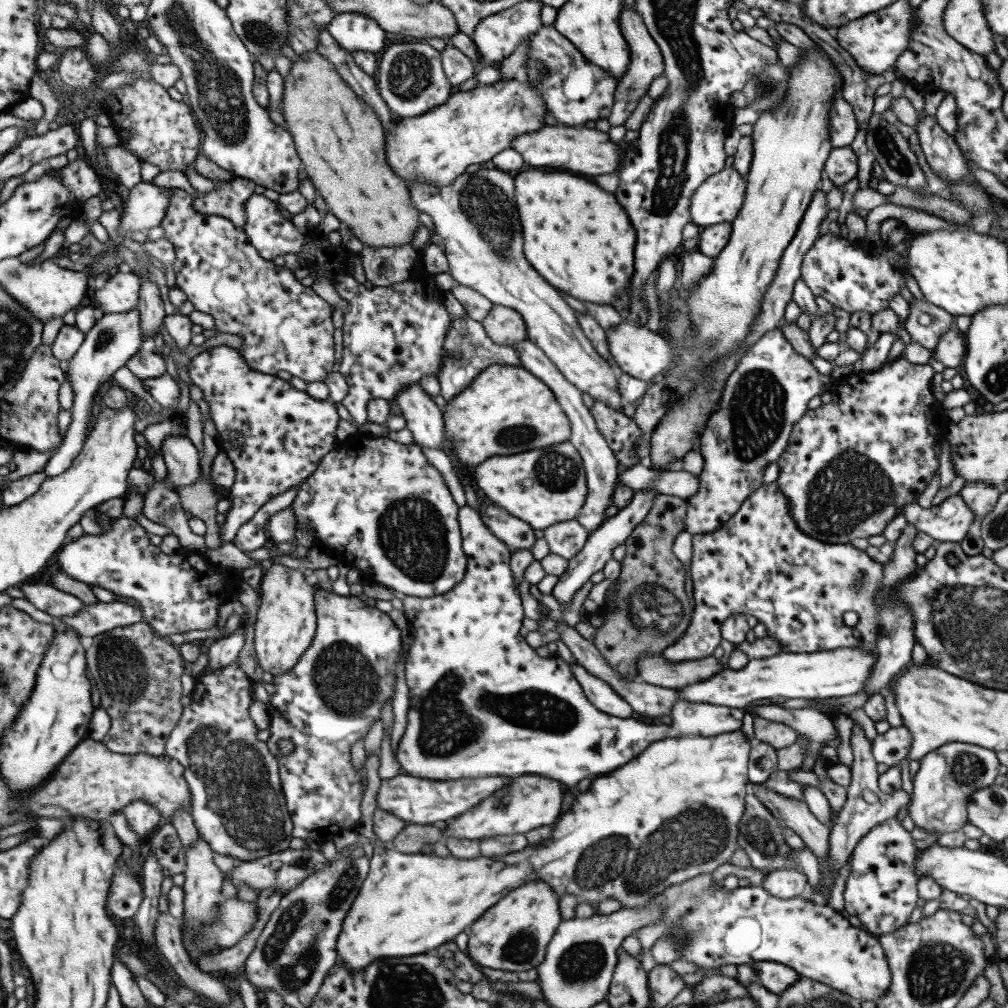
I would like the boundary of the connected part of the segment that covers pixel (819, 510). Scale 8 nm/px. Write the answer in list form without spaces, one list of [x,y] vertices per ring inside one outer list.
[[[898,358],[888,363],[884,363],[882,368],[872,372],[859,372],[845,375],[836,378],[830,384],[829,392],[832,395],[832,401],[827,404],[822,403],[815,410],[807,410],[806,415],[802,416],[790,433],[788,446],[784,452],[778,457],[777,464],[779,475],[777,478],[778,488],[780,492],[788,498],[790,504],[790,514],[794,518],[798,528],[806,533],[810,538],[816,538],[820,542],[826,544],[846,544],[851,543],[856,538],[868,538],[868,536],[880,535],[886,525],[898,515],[904,513],[904,505],[917,502],[918,496],[924,492],[933,475],[938,473],[938,457],[935,452],[935,444],[943,442],[948,436],[948,425],[950,419],[944,411],[944,406],[941,404],[931,390],[931,383],[934,372],[932,365],[926,363],[912,364],[906,358]]]

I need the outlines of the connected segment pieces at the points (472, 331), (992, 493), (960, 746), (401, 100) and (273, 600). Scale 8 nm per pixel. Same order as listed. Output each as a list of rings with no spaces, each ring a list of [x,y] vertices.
[[[468,316],[452,318],[450,330],[444,338],[444,352],[448,355],[442,358],[442,366],[440,366],[437,377],[441,388],[439,394],[445,398],[446,402],[450,402],[454,396],[458,396],[462,390],[466,390],[466,387],[470,386],[470,382],[491,364],[500,363],[503,365],[520,365],[522,367],[522,360],[518,356],[516,347],[507,347],[494,343],[488,337],[482,323],[472,320]]]
[[[966,482],[961,489],[962,500],[970,506],[974,512],[974,522],[980,522],[986,515],[990,514],[997,503],[1002,489],[986,484],[986,482]]]
[[[964,742],[946,743],[945,746],[926,754],[914,776],[914,795],[908,805],[906,823],[926,830],[929,835],[961,830],[967,823],[966,801],[972,793],[994,783],[1002,768],[996,753],[986,748]]]
[[[421,42],[395,43],[379,54],[375,75],[380,96],[399,118],[414,118],[442,106],[456,90],[442,68],[441,52]]]
[[[282,563],[266,564],[260,584],[258,616],[255,624],[255,659],[259,671],[266,670],[273,676],[294,667],[310,647],[317,630],[316,584],[299,569],[288,568]]]

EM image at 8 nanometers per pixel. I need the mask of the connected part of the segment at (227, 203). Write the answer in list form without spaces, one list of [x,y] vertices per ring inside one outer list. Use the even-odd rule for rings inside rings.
[[[236,177],[230,182],[222,182],[212,192],[194,198],[193,210],[203,216],[222,216],[234,221],[236,227],[244,228],[246,214],[243,206],[253,196],[257,185],[250,180]]]

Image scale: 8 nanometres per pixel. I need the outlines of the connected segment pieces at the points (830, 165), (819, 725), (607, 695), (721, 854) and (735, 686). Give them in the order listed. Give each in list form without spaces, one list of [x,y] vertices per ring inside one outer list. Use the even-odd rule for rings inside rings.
[[[850,146],[834,148],[828,155],[823,171],[835,187],[842,188],[859,172],[857,156]]]
[[[776,704],[757,705],[752,709],[751,716],[760,716],[760,718],[770,720],[770,722],[786,724],[797,733],[808,737],[810,744],[807,758],[800,767],[804,771],[813,770],[816,753],[822,749],[822,744],[825,744],[826,741],[829,741],[828,744],[832,744],[838,734],[830,715],[810,707],[788,709],[781,708]]]
[[[576,662],[570,669],[584,690],[587,700],[598,710],[618,718],[630,718],[636,715],[631,704],[624,701],[606,682],[588,674],[586,668],[582,668]]]
[[[741,729],[732,732],[722,732],[714,736],[700,736],[700,735],[682,735],[679,737],[666,737],[665,739],[658,740],[650,744],[646,751],[643,751],[639,756],[636,756],[630,763],[624,764],[624,767],[614,770],[614,772],[608,772],[604,776],[592,779],[592,782],[588,789],[584,792],[575,791],[573,801],[568,804],[567,808],[561,812],[559,818],[552,824],[552,836],[542,840],[540,844],[530,844],[520,850],[520,852],[512,852],[512,854],[506,854],[506,856],[496,856],[496,858],[486,858],[486,856],[478,856],[478,860],[462,860],[462,858],[456,858],[454,856],[439,857],[436,854],[429,853],[401,853],[395,848],[386,849],[383,845],[383,841],[378,839],[376,836],[372,836],[372,818],[370,816],[364,816],[364,834],[368,834],[368,840],[374,842],[373,856],[370,859],[369,871],[367,877],[361,886],[361,890],[355,897],[355,900],[350,905],[350,909],[344,917],[344,923],[342,923],[342,929],[338,933],[338,939],[336,939],[336,952],[338,952],[338,961],[344,964],[344,968],[348,968],[348,972],[356,974],[356,972],[362,972],[366,970],[374,960],[378,958],[390,958],[390,956],[396,957],[407,957],[419,954],[428,953],[435,948],[441,947],[442,944],[453,941],[458,934],[464,930],[468,930],[471,924],[480,918],[488,908],[496,904],[498,900],[505,897],[506,894],[510,893],[513,888],[518,888],[528,881],[534,881],[536,879],[542,879],[546,881],[550,887],[557,893],[557,896],[561,898],[564,894],[570,894],[571,896],[578,896],[583,902],[590,905],[597,906],[601,901],[607,897],[614,897],[618,899],[621,904],[621,908],[634,908],[642,907],[648,904],[648,900],[653,898],[655,894],[661,894],[665,888],[672,885],[680,884],[684,881],[694,878],[704,873],[712,873],[729,862],[734,850],[739,848],[736,836],[738,836],[738,826],[740,826],[740,818],[744,816],[744,806],[746,806],[746,794],[750,792],[748,786],[748,767],[750,761],[751,749],[754,746],[754,742],[748,741],[744,732]]]
[[[838,648],[834,651],[819,651],[814,653],[780,653],[769,658],[750,660],[746,666],[739,670],[730,668],[722,669],[711,678],[690,684],[679,689],[679,700],[694,702],[696,704],[708,703],[716,706],[727,706],[728,708],[748,708],[751,702],[763,699],[784,697],[785,699],[802,698],[809,701],[827,699],[832,697],[843,697],[857,694],[866,685],[868,678],[874,669],[877,660],[876,653],[866,653],[859,649]]]

